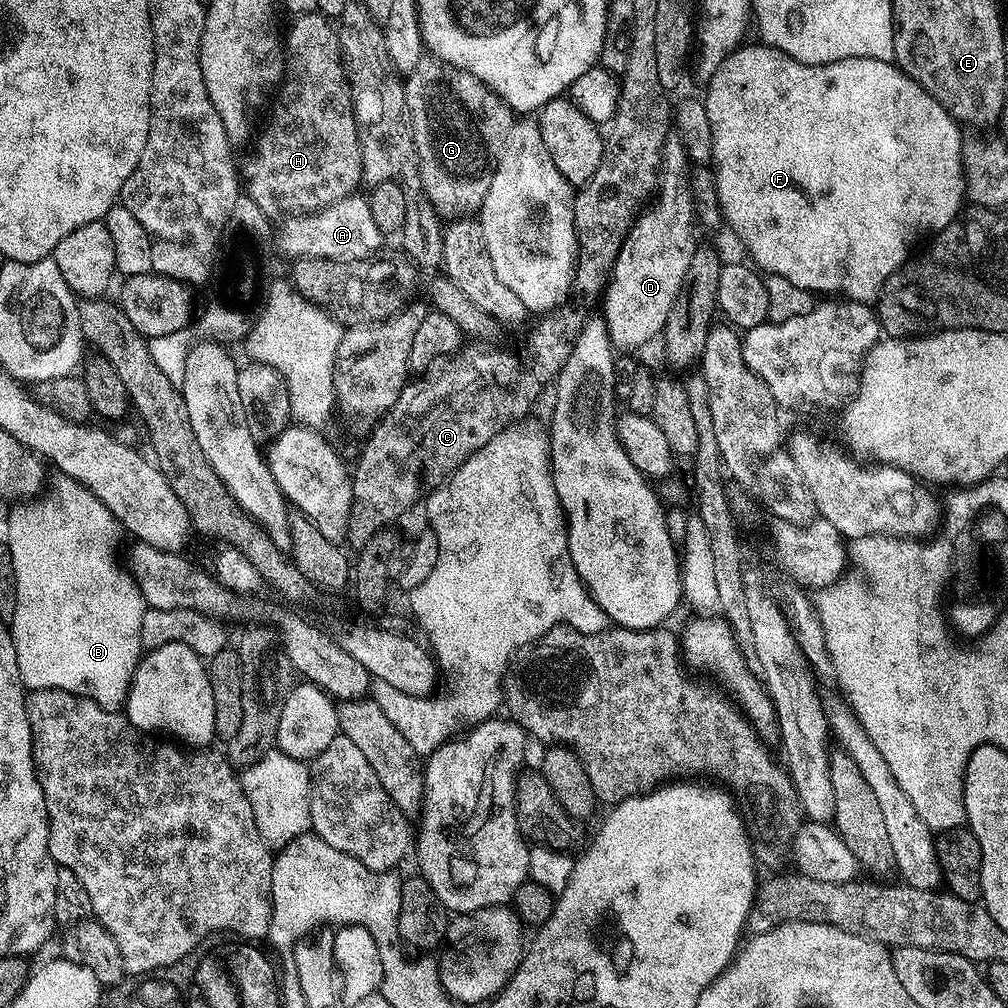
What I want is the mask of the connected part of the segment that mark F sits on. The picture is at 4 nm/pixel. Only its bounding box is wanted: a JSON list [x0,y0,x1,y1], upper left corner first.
[702,42,965,302]

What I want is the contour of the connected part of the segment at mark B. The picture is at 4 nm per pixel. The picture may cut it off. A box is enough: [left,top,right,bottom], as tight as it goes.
[10,482,145,712]

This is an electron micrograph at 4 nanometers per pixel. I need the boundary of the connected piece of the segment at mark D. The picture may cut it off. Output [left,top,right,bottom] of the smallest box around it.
[602,139,698,349]

